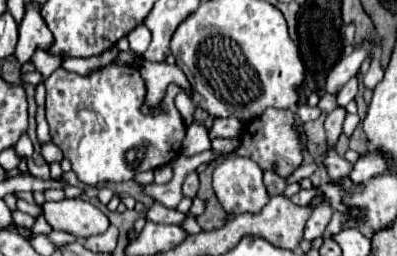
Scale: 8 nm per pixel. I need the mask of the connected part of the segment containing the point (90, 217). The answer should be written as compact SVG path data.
M64 199L58 203L46 201L42 209L52 229L72 233L78 239L100 235L110 225L108 217L100 209L96 209L92 203L82 199Z

